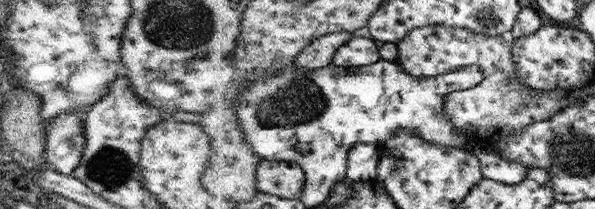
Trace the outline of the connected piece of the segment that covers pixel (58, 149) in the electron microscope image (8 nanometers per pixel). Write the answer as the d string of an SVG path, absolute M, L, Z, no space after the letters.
M64 112L46 128L45 165L67 176L79 166L84 151L82 118L82 112Z

